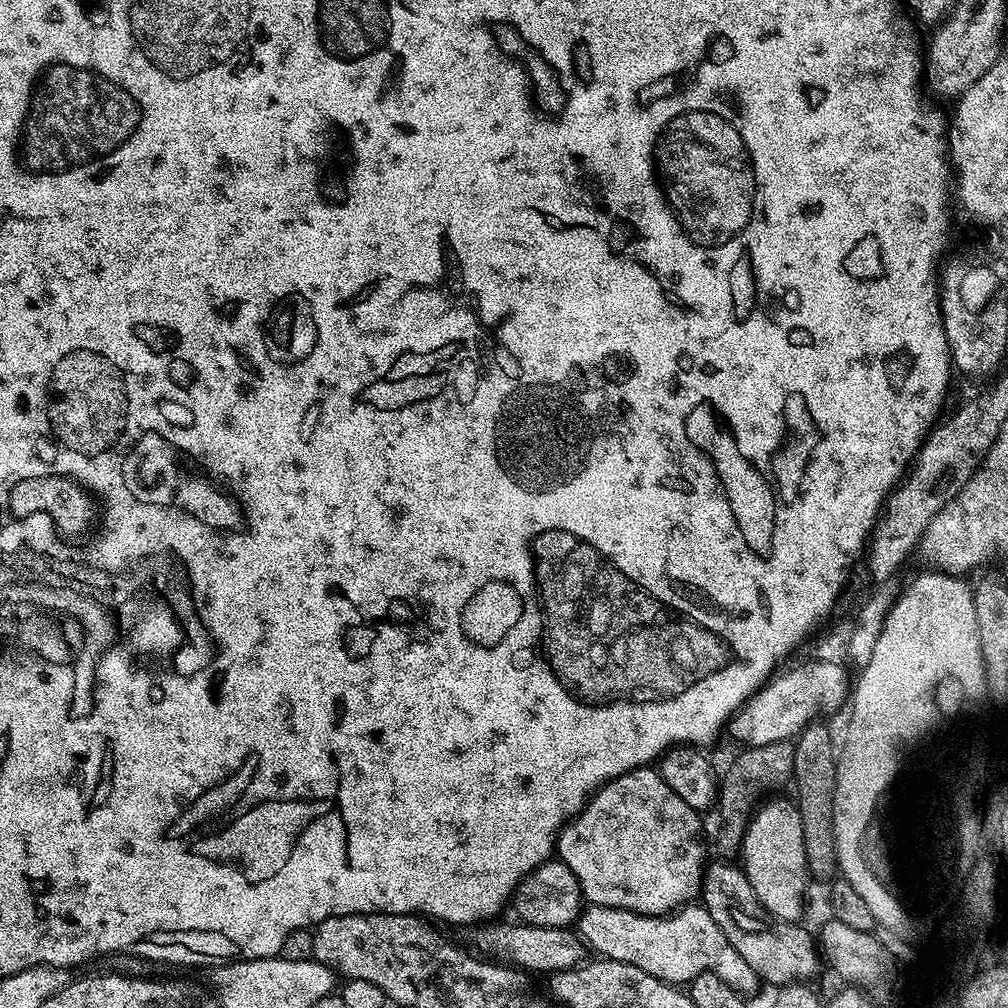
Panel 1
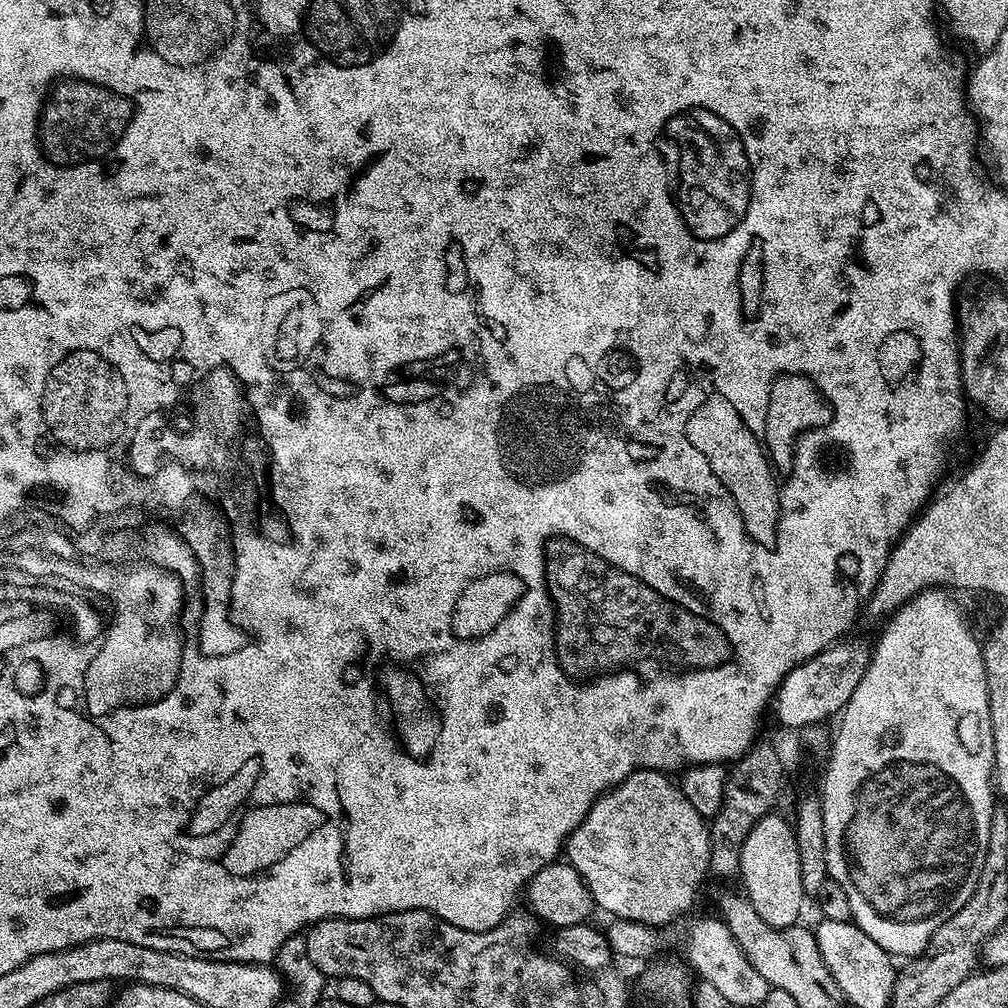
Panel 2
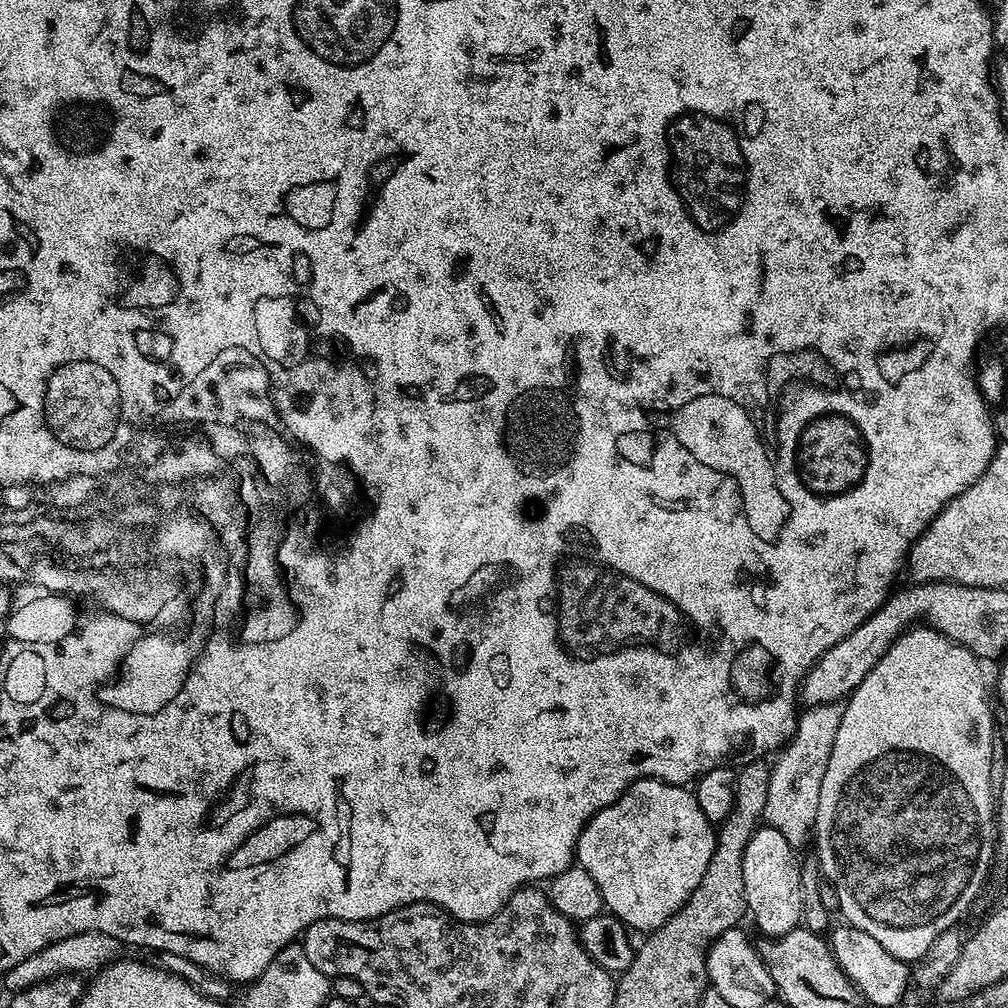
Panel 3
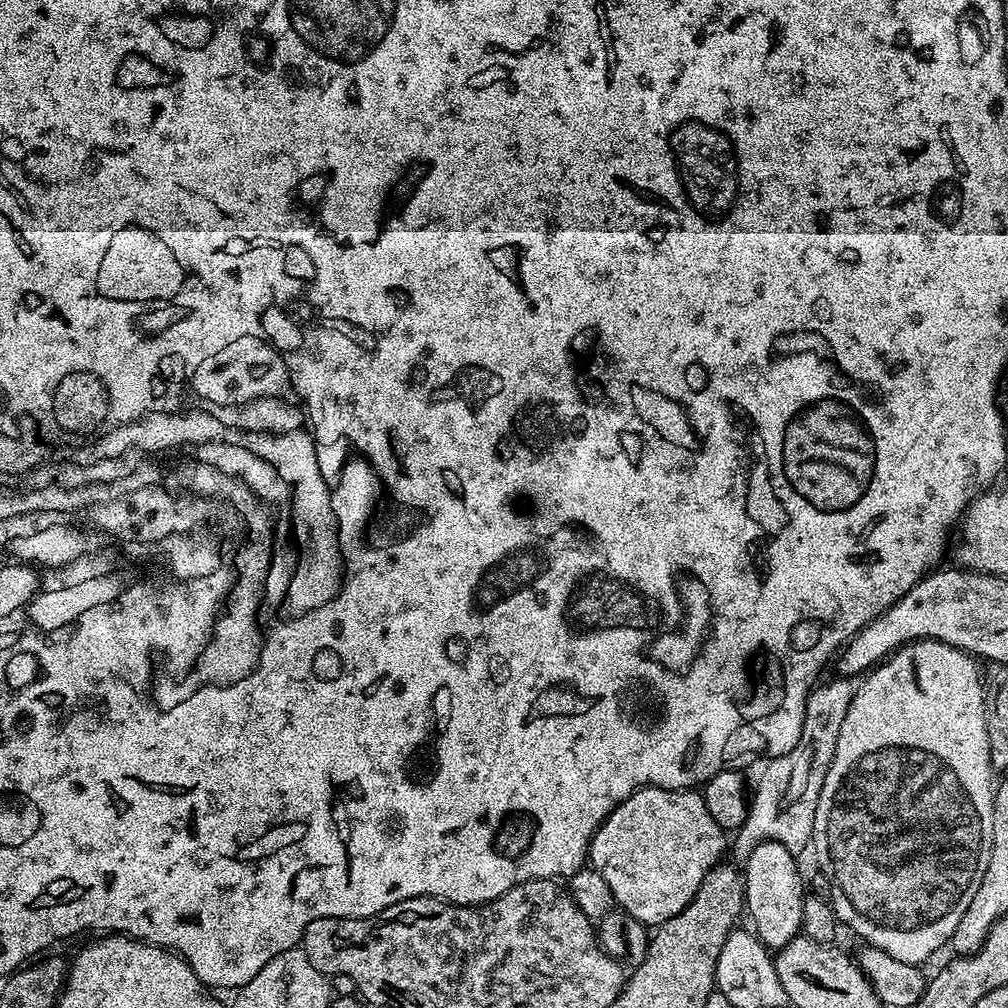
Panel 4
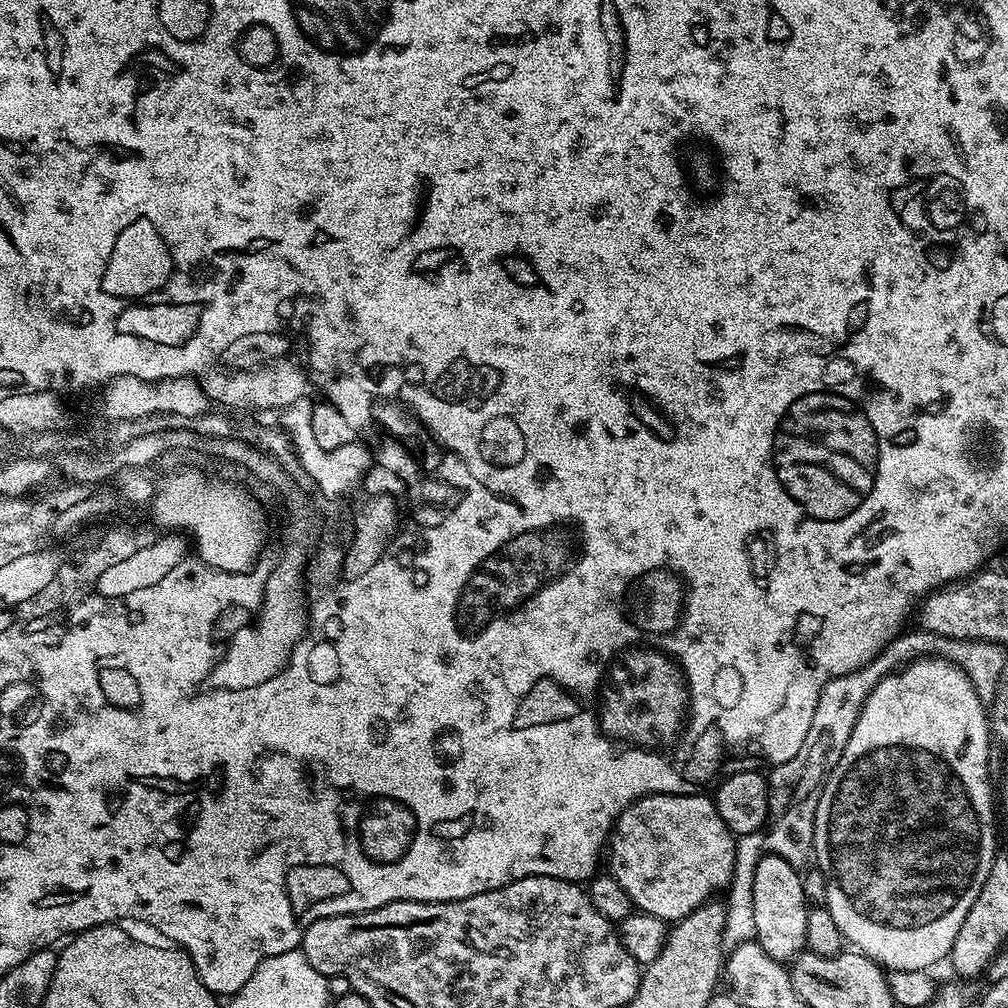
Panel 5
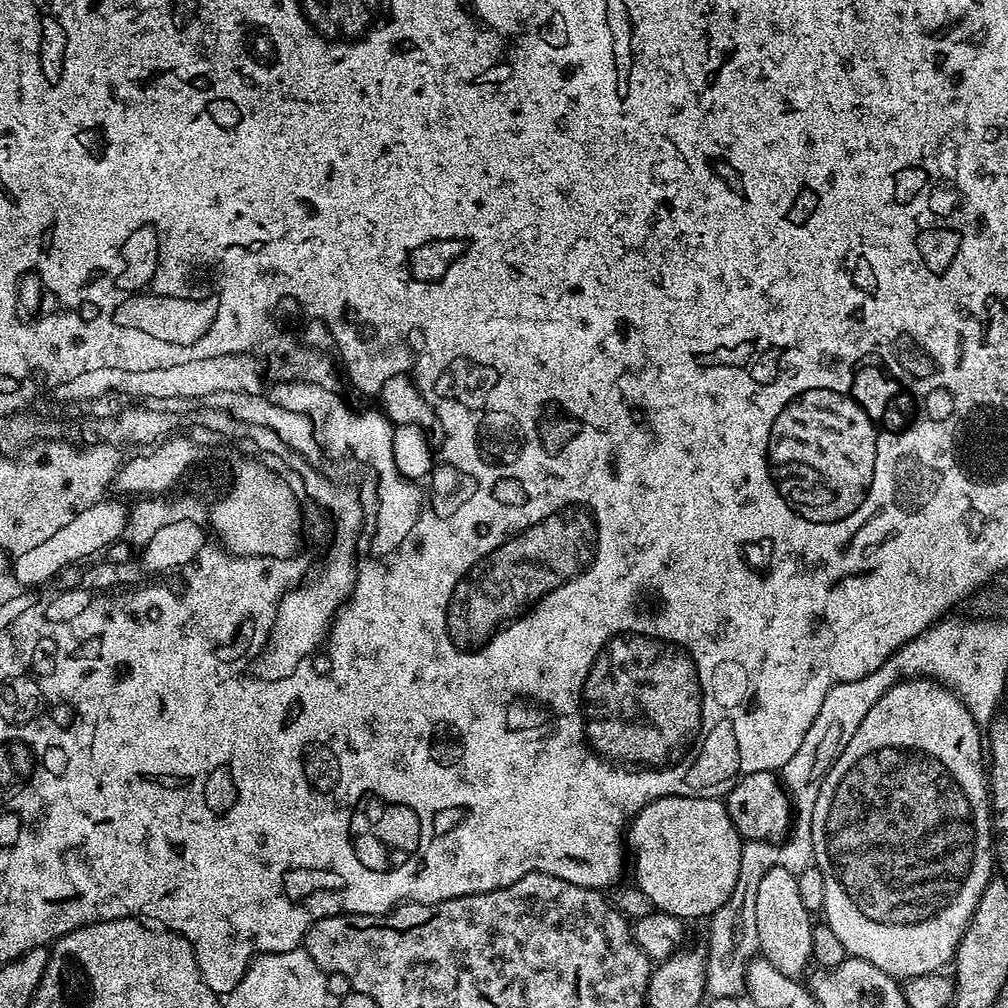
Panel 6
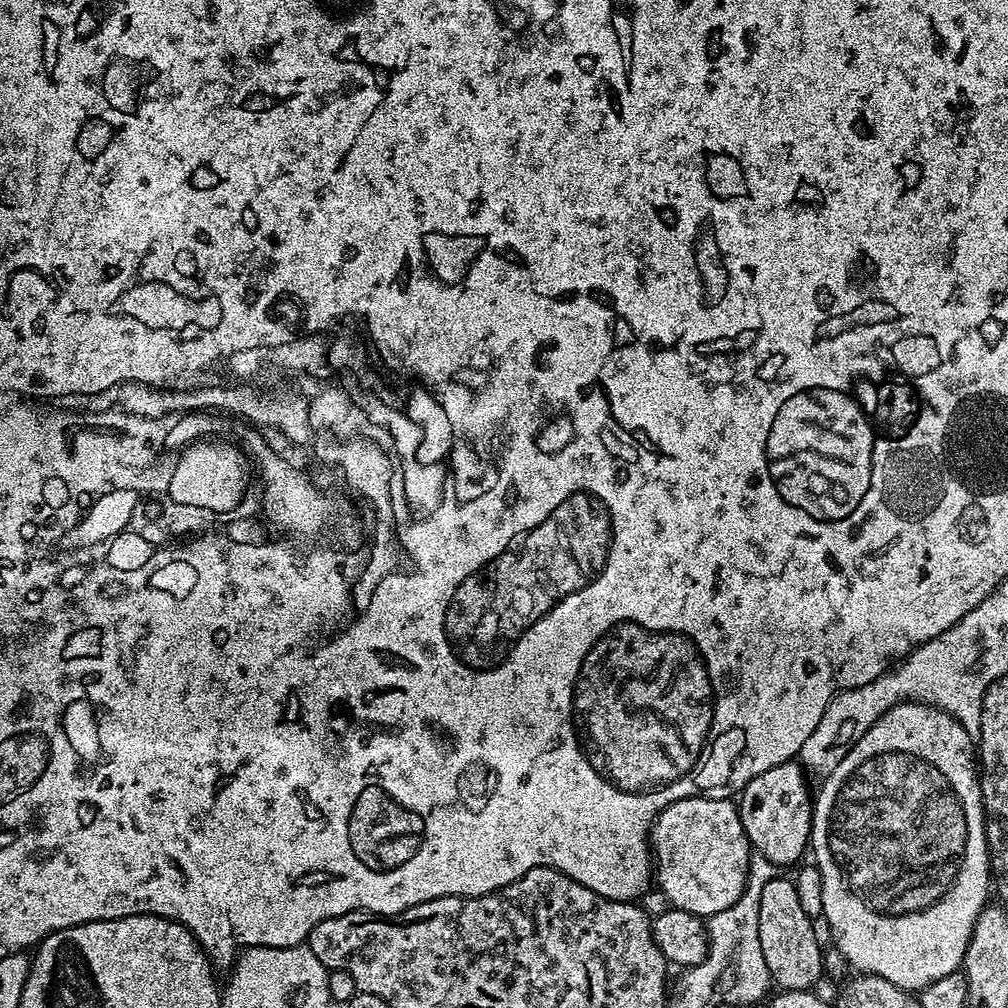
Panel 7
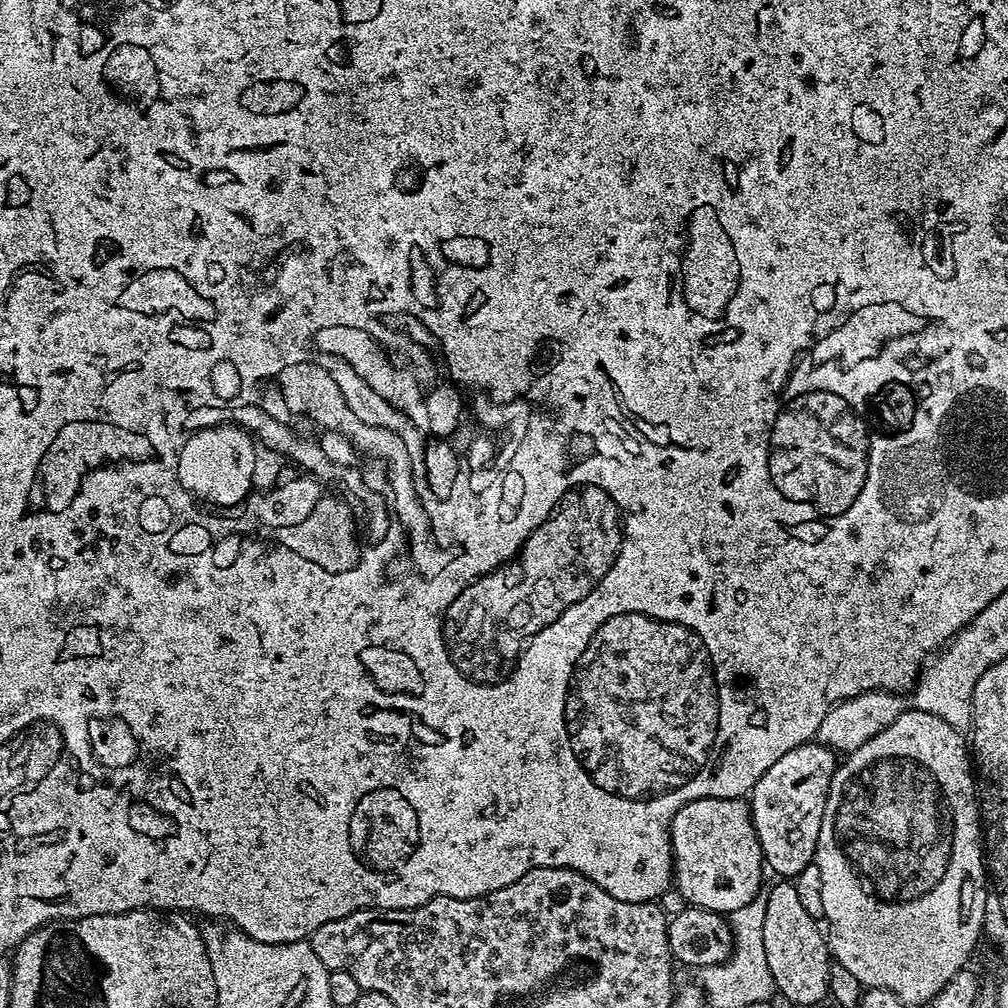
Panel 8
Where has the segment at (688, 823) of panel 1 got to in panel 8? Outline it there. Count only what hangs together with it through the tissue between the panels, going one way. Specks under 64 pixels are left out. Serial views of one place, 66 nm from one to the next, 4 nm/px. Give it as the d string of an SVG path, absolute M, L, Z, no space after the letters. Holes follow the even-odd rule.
M702 798L690 802L674 814L670 831L674 888L691 907L730 914L761 895L760 879L766 873L766 865L747 799Z

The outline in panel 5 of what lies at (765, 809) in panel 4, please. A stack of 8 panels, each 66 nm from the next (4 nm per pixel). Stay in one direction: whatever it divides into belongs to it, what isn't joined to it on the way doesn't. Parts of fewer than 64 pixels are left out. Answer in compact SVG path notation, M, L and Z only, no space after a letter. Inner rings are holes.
M915 630L916 632L908 631L901 631L900 635L896 639L891 640L866 666L826 682L826 686L818 698L818 706L814 706L814 718L810 718L810 730L806 734L806 742L802 742L802 746L798 749L798 754L794 754L794 758L775 765L771 769L772 776L769 775L767 777L768 823L766 830L751 832L739 837L736 842L736 861L732 871L732 881L728 883L726 889L728 900L726 899L724 904L724 909L726 910L726 926L724 927L725 949L731 950L737 948L739 944L746 943L748 940L756 939L752 883L754 882L754 870L761 858L764 856L777 856L778 858L786 858L786 862L791 864L804 866L803 864L810 860L810 857L813 855L814 822L816 821L816 811L818 810L818 802L824 789L824 783L827 782L828 773L831 772L838 762L838 758L842 758L842 750L846 750L846 742L850 742L850 734L854 730L854 722L858 722L858 714L862 710L866 698L870 698L870 690L874 690L874 686L878 686L878 682L882 682L882 678L886 678L892 672L900 671L904 665L912 663L913 660L918 660L925 656L939 656L942 660L948 660L952 664L957 664L965 672L970 678L970 682L974 686L974 690L980 700L989 702L994 698L995 687L998 686L998 676L1002 671L1003 660L1006 657L1005 649L1001 645L991 644L985 640L955 640L954 638L939 636L933 632L925 632L923 630Z

